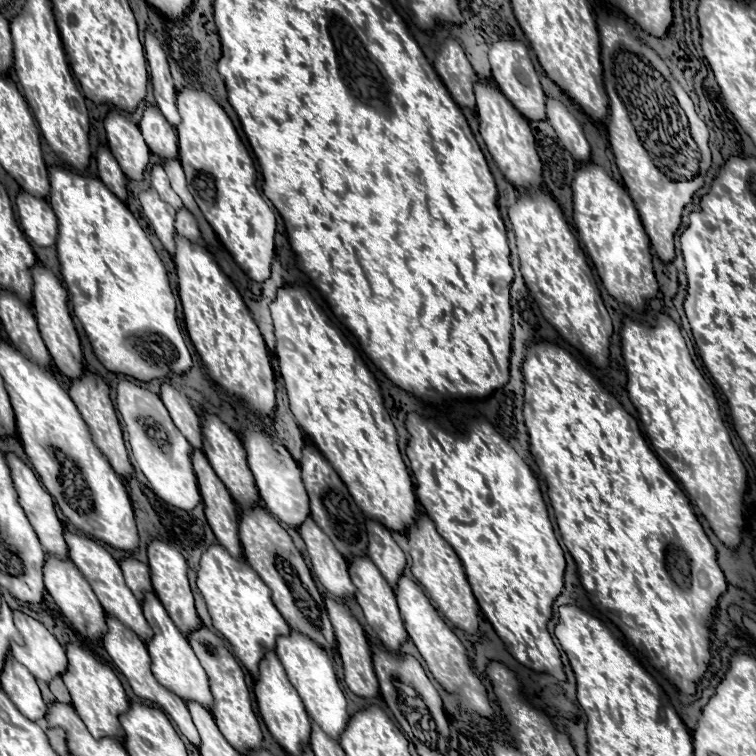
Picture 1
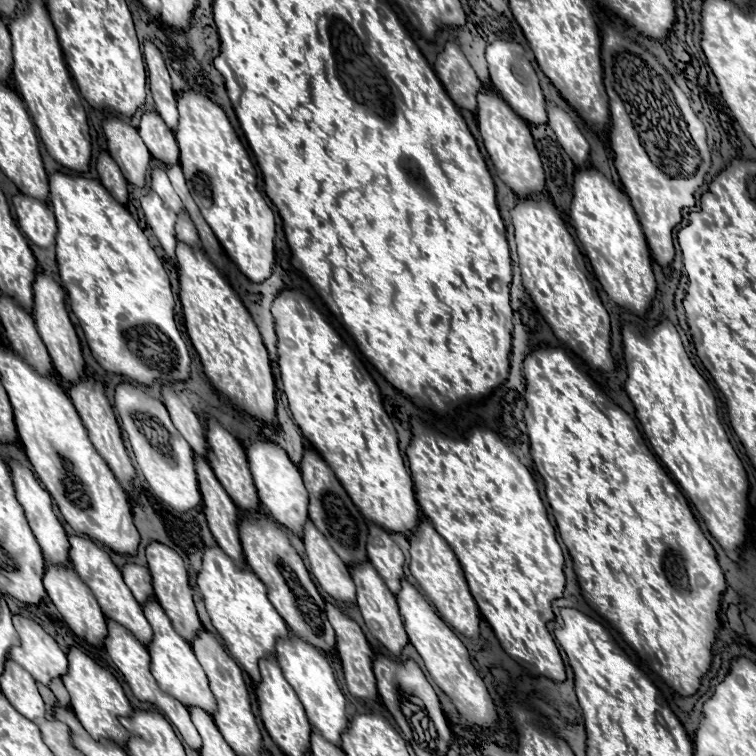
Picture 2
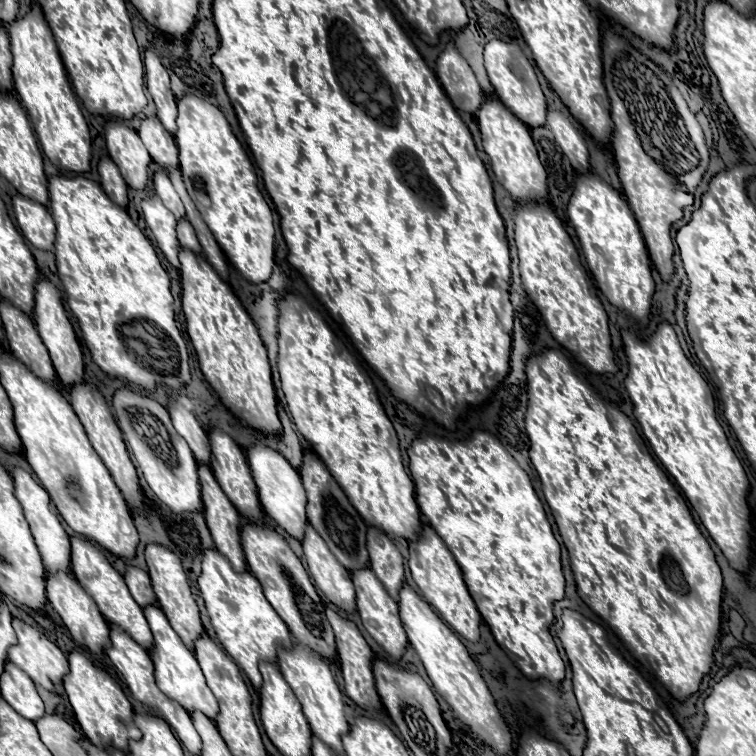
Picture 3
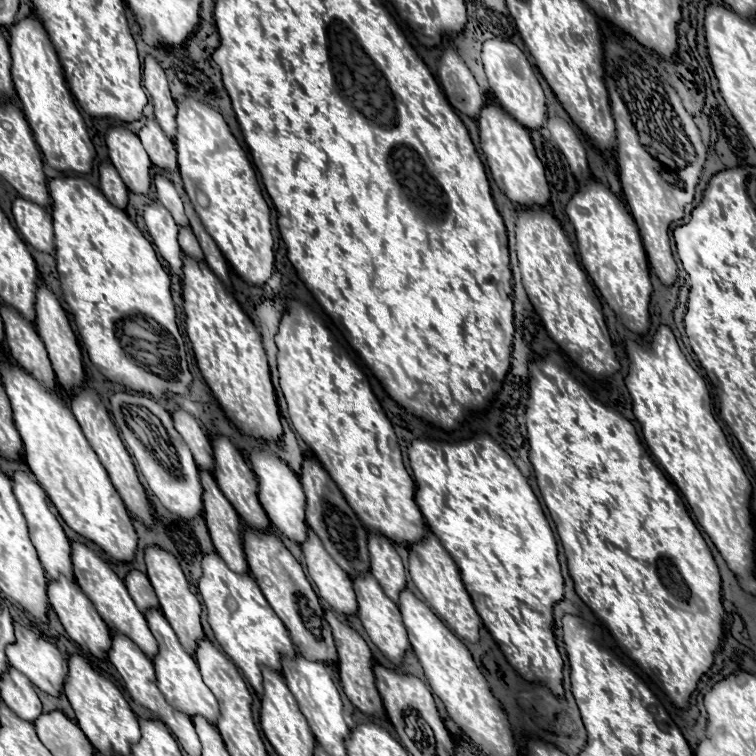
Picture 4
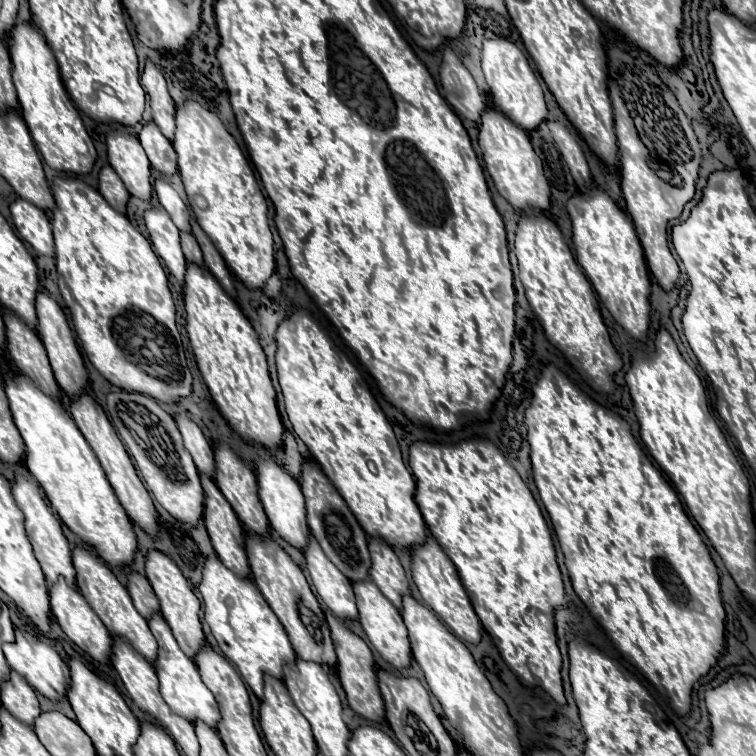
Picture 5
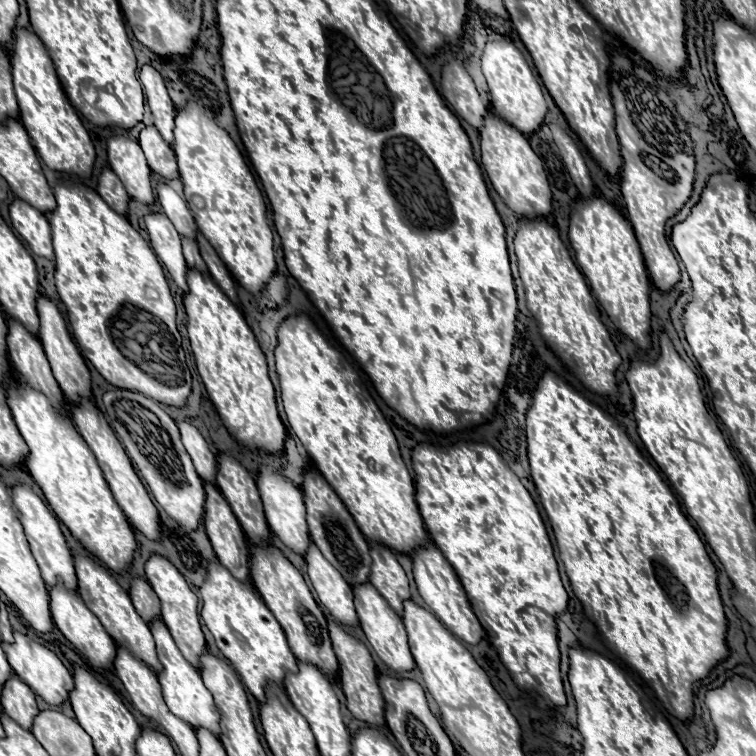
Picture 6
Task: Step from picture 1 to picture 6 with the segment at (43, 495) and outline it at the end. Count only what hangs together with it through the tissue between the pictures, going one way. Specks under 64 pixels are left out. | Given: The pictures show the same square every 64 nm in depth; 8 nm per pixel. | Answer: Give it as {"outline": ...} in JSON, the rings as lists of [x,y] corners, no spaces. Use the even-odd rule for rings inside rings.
{"outline":[[[28,484],[14,486],[12,500],[14,500],[16,510],[20,512],[20,522],[26,530],[32,554],[40,566],[44,582],[48,586],[64,582],[64,586],[68,586],[68,590],[76,590],[76,572],[74,572],[74,564],[72,564],[72,554],[70,554],[70,548],[66,544],[66,538],[60,530],[60,522],[56,520],[56,516],[50,512],[50,508],[40,500],[40,496]]]}

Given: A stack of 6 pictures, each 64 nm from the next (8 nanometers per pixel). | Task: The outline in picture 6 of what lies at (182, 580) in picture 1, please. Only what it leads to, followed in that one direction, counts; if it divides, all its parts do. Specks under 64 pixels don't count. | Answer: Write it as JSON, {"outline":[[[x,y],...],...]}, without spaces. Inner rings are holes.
{"outline":[[[152,554],[148,558],[146,578],[162,602],[162,620],[168,626],[176,646],[180,648],[184,658],[188,658],[188,662],[192,662],[192,666],[200,668],[200,654],[206,652],[206,640],[204,640],[204,634],[202,634],[202,628],[198,622],[198,598],[196,598],[196,594],[190,590],[188,582],[178,572],[178,568],[160,554]]]}

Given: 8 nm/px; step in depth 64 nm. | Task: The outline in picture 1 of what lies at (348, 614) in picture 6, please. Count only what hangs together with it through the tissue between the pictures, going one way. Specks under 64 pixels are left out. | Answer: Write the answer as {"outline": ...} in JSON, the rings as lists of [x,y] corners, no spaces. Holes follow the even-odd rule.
{"outline":[[[306,518],[306,522],[300,524],[298,532],[306,542],[310,562],[312,562],[312,572],[318,578],[318,582],[334,596],[340,598],[354,596],[356,586],[352,586],[350,582],[348,562],[334,548],[332,540],[316,526],[312,518]]]}

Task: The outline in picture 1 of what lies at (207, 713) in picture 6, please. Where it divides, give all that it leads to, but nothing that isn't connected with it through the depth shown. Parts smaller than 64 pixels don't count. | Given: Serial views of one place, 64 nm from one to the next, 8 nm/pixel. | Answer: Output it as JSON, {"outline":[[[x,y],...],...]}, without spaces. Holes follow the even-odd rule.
{"outline":[[[144,592],[144,616],[154,632],[154,636],[148,640],[148,652],[152,658],[152,672],[156,676],[156,680],[166,686],[168,690],[172,690],[174,694],[178,694],[180,698],[184,698],[186,702],[200,702],[204,708],[212,706],[212,694],[210,694],[210,686],[208,686],[208,676],[204,672],[204,668],[200,666],[196,654],[192,652],[188,638],[174,626],[174,622],[170,620],[168,612],[164,610],[162,602],[156,598],[154,592]]]}

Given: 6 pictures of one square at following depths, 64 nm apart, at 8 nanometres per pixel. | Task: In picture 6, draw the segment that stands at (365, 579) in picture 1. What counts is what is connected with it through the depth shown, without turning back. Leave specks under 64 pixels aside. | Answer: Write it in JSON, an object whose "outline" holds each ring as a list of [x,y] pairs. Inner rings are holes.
{"outline":[[[370,582],[358,584],[354,588],[354,604],[356,604],[356,610],[358,610],[360,626],[366,634],[366,638],[368,638],[368,642],[372,644],[374,652],[396,672],[412,670],[416,664],[414,664],[414,658],[410,654],[410,648],[408,648],[408,636],[406,636],[402,618],[388,606],[388,602],[380,596],[380,592]]]}

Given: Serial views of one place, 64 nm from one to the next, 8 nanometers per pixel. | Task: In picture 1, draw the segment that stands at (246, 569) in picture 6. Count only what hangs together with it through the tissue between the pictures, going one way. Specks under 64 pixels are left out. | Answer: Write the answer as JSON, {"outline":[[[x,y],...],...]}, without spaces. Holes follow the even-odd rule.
{"outline":[[[202,450],[192,452],[192,466],[198,478],[198,488],[206,506],[206,518],[212,526],[218,542],[234,556],[242,560],[242,546],[238,540],[238,512],[226,486],[216,478],[216,472],[208,464]]]}

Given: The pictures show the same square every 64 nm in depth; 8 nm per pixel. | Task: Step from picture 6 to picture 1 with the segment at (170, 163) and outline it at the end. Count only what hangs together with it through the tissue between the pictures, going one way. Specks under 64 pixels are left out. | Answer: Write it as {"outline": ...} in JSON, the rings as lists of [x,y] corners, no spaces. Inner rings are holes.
{"outline":[[[148,106],[144,110],[144,116],[138,126],[144,134],[144,140],[148,142],[148,148],[154,154],[158,154],[162,158],[170,158],[170,160],[178,156],[176,128],[168,124],[164,114],[160,114],[158,106]]]}

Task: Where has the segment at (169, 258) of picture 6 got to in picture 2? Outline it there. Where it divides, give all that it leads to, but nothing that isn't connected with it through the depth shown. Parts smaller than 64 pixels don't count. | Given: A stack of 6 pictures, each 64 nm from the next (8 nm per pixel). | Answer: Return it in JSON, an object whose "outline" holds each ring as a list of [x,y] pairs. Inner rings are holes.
{"outline":[[[150,192],[150,194],[142,196],[140,202],[142,202],[142,210],[144,210],[148,226],[152,228],[154,236],[160,240],[160,246],[164,248],[164,252],[172,258],[172,262],[176,262],[174,260],[176,258],[174,256],[174,248],[176,248],[176,232],[174,232],[176,214],[164,206],[164,202],[158,198],[156,192]]]}

